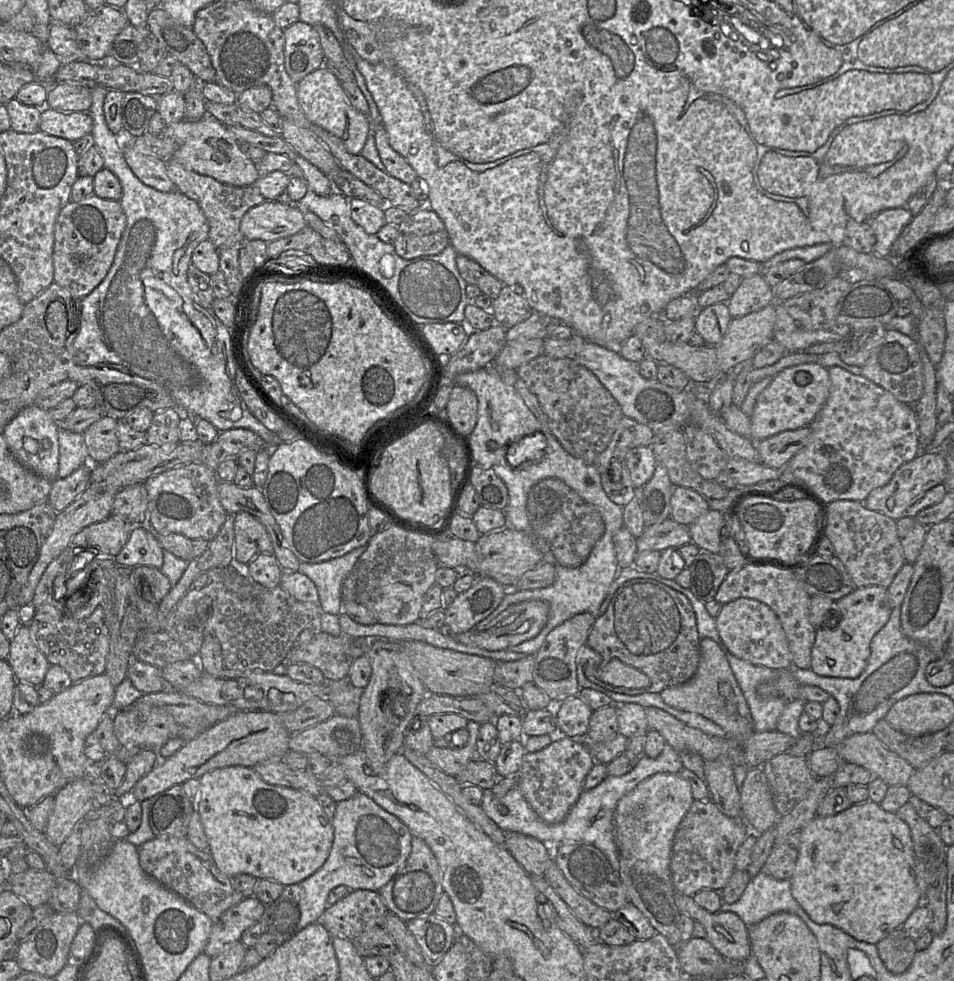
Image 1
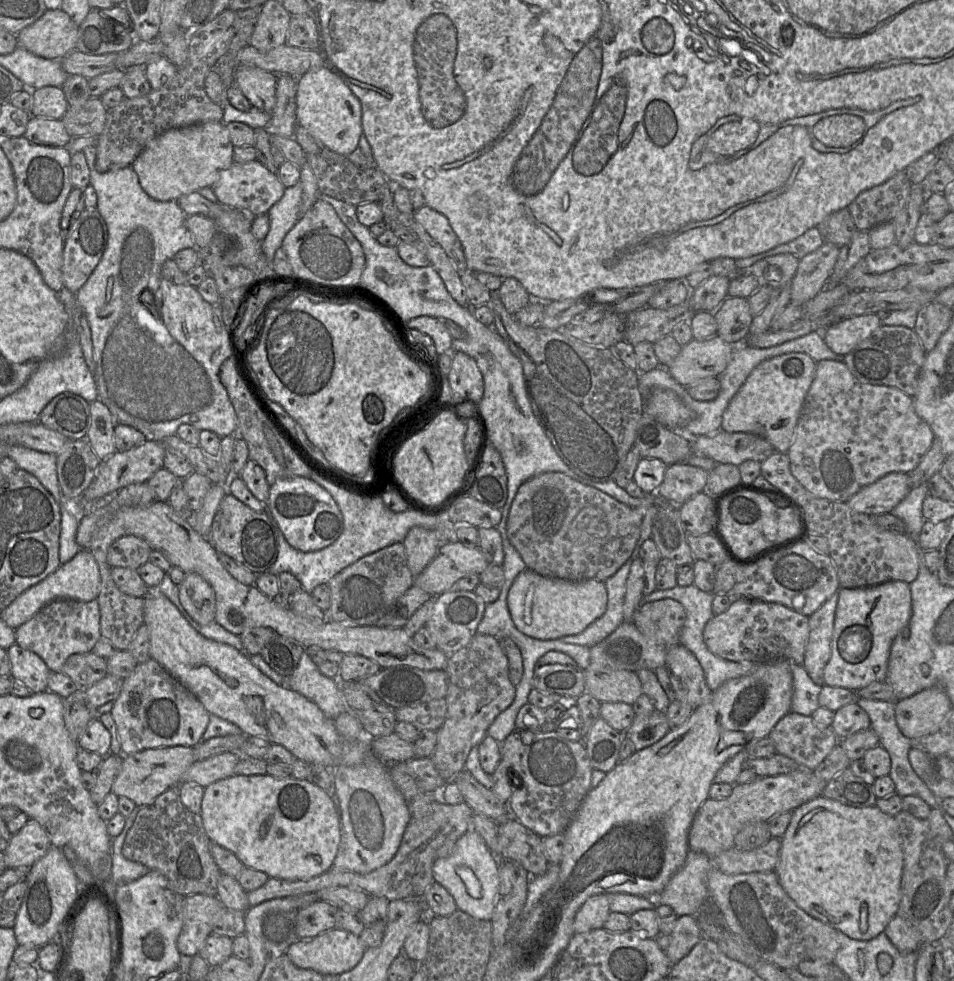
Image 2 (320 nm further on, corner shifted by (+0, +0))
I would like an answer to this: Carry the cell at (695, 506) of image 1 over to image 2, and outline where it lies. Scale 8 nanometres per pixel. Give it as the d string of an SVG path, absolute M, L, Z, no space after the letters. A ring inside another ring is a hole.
M687 463L671 464L666 468L657 495L667 503L681 505L697 493L706 491L708 472Z

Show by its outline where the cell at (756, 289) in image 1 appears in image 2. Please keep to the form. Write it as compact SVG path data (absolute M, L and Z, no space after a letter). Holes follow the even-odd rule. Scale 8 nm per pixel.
M728 296L714 315L718 324L717 335L732 345L745 343L754 318L748 298Z

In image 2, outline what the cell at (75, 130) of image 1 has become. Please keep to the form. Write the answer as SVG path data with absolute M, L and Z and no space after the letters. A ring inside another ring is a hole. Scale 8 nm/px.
M30 117L24 137L30 142L46 147L65 147L71 136L62 119Z

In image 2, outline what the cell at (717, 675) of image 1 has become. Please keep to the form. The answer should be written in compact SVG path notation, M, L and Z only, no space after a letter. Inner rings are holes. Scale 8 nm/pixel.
M820 795L792 811L780 842L775 873L799 908L854 940L868 941L884 932L897 914L901 901L903 849L894 816L882 812L875 805L856 808Z

